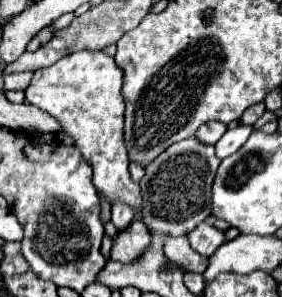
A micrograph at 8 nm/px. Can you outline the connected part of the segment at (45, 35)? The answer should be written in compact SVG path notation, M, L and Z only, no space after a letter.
M50 25L50 27L44 27L44 29L30 41L30 45L26 47L26 51L36 51L36 49L42 47L44 43L48 43L52 37L54 37L54 27L52 27L52 25Z

